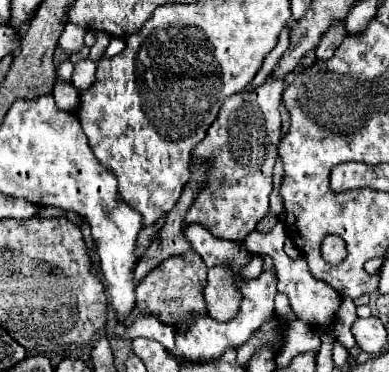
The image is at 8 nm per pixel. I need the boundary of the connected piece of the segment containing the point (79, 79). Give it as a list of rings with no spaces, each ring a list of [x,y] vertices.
[[[89,59],[79,61],[79,63],[75,65],[75,71],[73,71],[73,79],[71,79],[71,83],[77,87],[77,91],[85,91],[85,89],[89,89],[89,85],[93,83],[95,71],[97,71],[97,67],[95,67],[95,63],[89,61]]]

